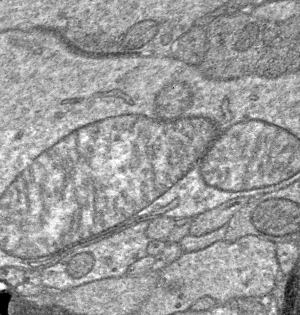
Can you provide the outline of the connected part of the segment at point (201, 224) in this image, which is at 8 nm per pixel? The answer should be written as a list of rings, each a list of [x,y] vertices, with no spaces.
[[[240,197],[227,201],[220,206],[203,212],[193,218],[189,234],[202,236],[227,224],[231,217],[248,204],[252,197]]]

